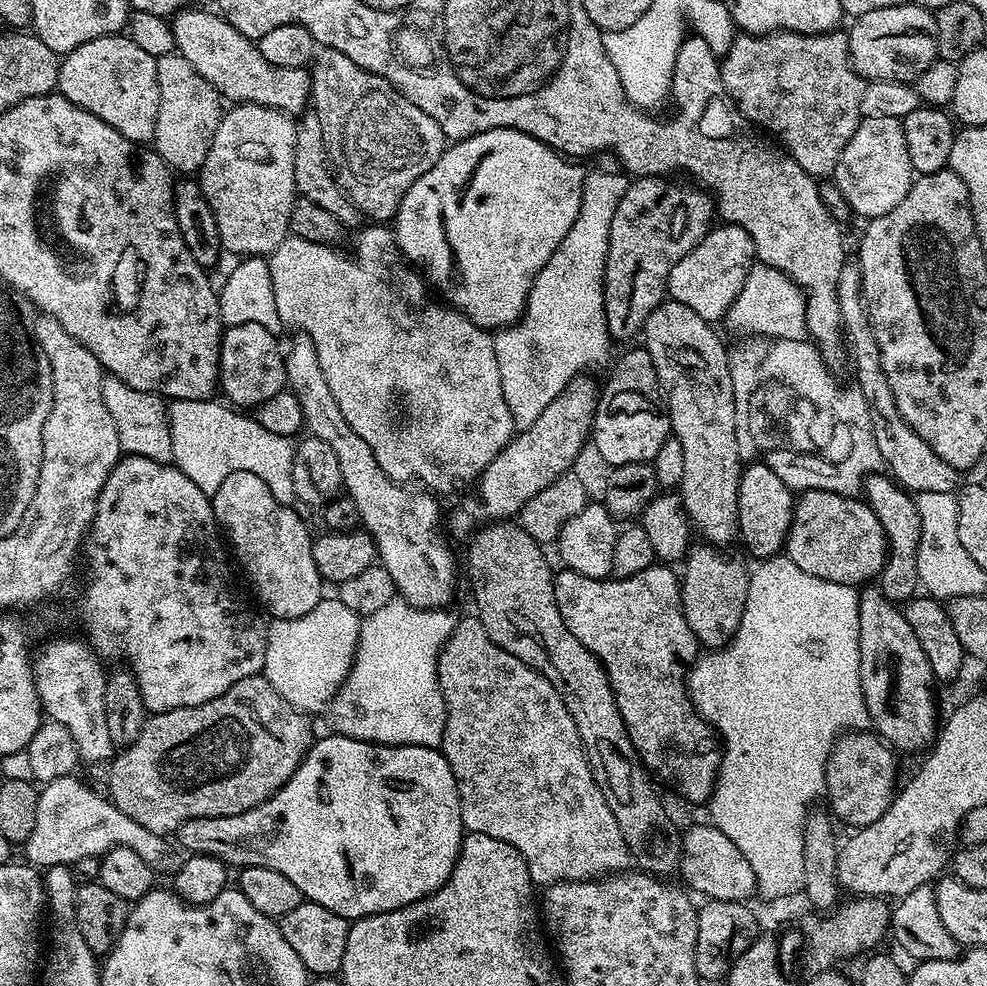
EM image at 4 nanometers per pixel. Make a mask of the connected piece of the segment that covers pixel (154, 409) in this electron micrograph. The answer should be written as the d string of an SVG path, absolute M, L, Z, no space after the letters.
M105 375L100 382L102 402L106 410L110 410L110 418L114 418L114 426L118 430L120 446L126 446L126 454L134 450L134 456L150 458L163 464L172 460L171 426L168 424L168 407L165 397L146 390L134 390L134 386L126 386L122 378Z

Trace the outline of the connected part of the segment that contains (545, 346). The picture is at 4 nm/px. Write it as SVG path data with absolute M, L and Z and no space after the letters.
M615 171L585 175L578 217L532 283L524 313L517 323L495 333L494 354L498 358L498 374L502 374L502 394L510 406L510 414L521 429L532 426L574 377L587 371L591 365L602 366L608 360L610 337L605 316L605 260L609 252L610 223L630 183L625 173Z

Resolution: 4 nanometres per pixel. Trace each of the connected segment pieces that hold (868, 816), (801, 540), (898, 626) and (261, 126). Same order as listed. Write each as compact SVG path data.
M868 730L845 732L832 745L824 763L824 787L826 800L832 803L831 815L839 823L841 820L849 824L849 829L855 830L870 826L870 822L878 822L878 818L886 814L898 788L896 760L892 755L893 749L879 735Z
M804 490L794 500L786 541L787 552L787 563L798 566L798 570L806 570L806 574L814 574L818 578L839 584L864 586L875 581L884 569L888 557L888 539L882 530L882 522L878 522L874 510L863 499L855 495L843 496L840 492Z
M879 586L861 587L858 595L856 637L860 651L860 685L871 727L893 749L901 748L904 752L927 749L938 735L930 662L926 662L926 654L922 654L922 646L918 638L914 638L914 630L910 630L903 611L882 594Z
M236 104L220 117L218 134L210 142L210 154L198 173L200 189L214 210L214 222L218 222L220 246L225 253L233 252L236 258L259 256L267 258L284 240L288 239L290 210L298 199L294 182L294 142L296 120L287 112L267 108L261 104Z

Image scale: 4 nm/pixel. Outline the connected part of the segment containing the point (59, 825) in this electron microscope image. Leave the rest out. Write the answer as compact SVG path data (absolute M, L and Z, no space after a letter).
M75 775L54 778L54 782L43 785L39 789L38 818L34 818L34 830L30 830L30 838L22 845L23 859L27 863L37 869L47 870L58 864L71 866L78 858L101 857L112 848L129 848L134 850L134 854L142 857L142 862L146 862L146 866L150 866L153 873L175 873L180 867L182 856L170 843L168 836L154 834L154 830L146 830L146 826L134 822L134 818L126 818L126 814L122 814L122 810L118 810L118 806L114 806L107 795L99 796L90 785L83 784L82 781L76 779Z

